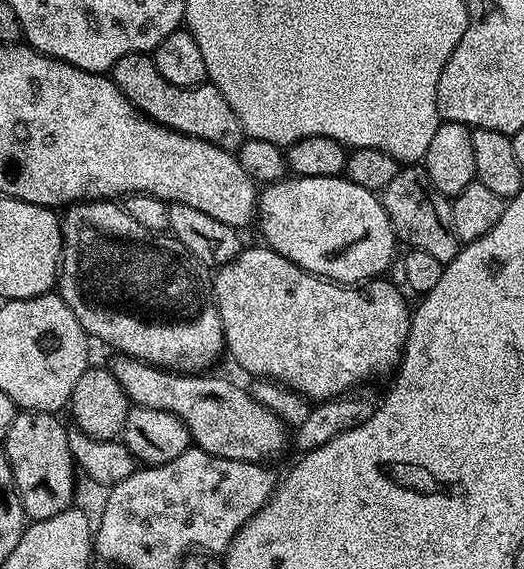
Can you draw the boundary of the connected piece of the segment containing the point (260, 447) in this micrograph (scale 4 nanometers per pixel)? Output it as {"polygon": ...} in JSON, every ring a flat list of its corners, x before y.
{"polygon":[[115,358,119,359,109,363,109,370,125,389,128,400,136,407,161,409,181,417,194,446,205,453,246,463,263,463,282,453,286,427,276,415,253,401,246,386,238,387,233,380,212,373,180,373,153,367,142,359]]}

